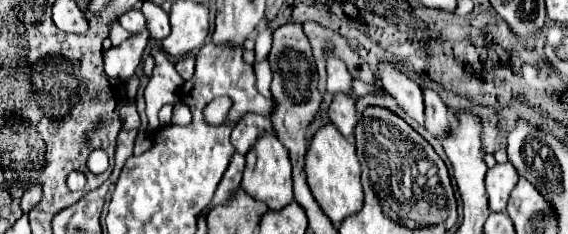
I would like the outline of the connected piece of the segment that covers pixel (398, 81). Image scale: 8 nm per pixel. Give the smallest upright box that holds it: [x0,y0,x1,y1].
[378,62,424,124]

